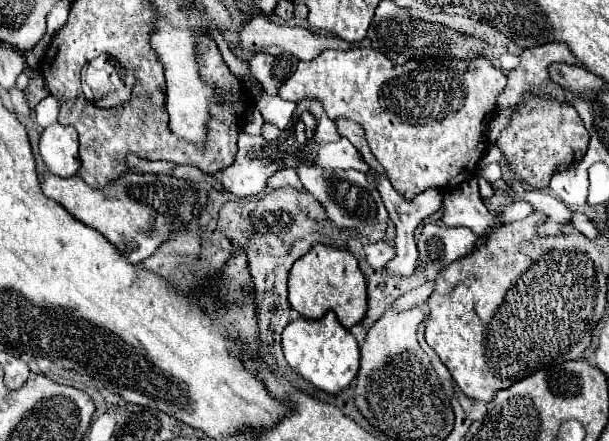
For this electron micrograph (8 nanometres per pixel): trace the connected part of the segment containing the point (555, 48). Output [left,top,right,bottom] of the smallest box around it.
[500,41,580,109]

